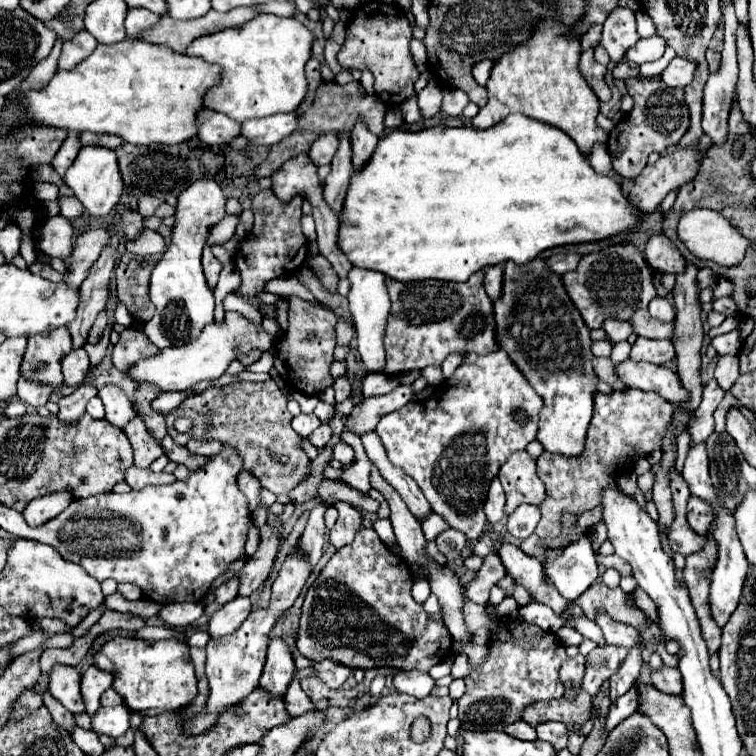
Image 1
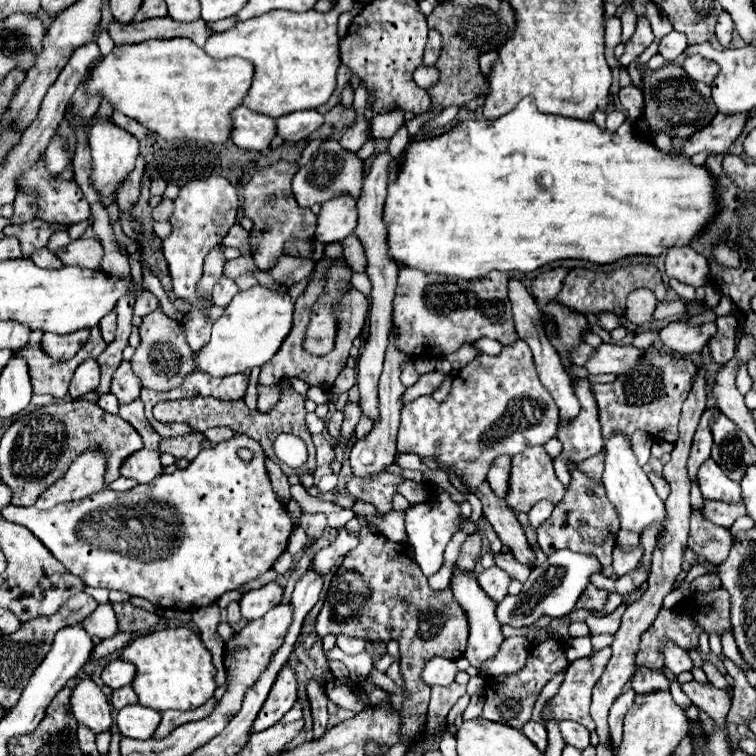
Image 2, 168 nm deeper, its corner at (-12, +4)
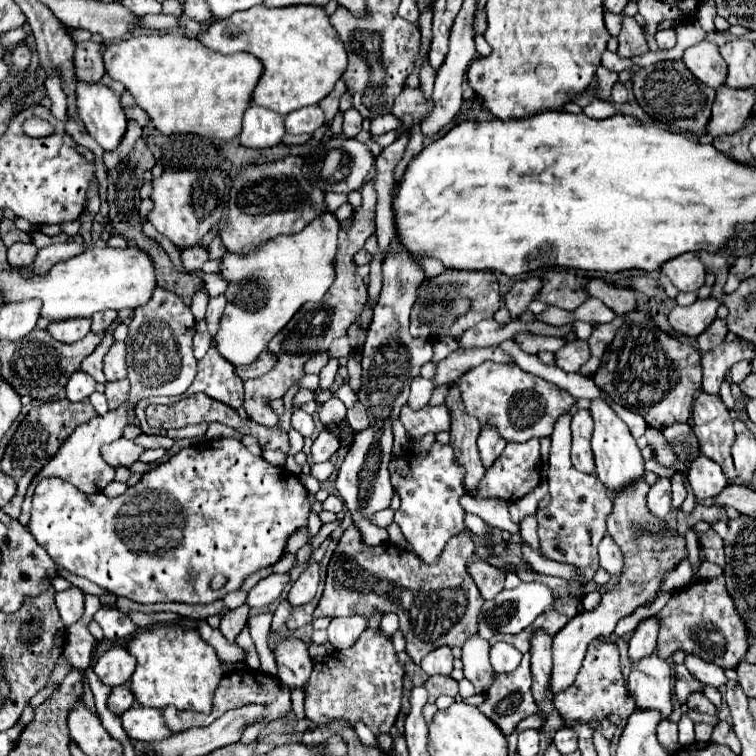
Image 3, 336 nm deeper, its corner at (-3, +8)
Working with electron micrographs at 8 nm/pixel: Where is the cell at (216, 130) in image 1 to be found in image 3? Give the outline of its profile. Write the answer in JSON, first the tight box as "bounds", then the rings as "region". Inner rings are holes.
{"bounds":[239,105,285,149],"region":[[[251,105],[243,115],[243,129],[239,133],[239,143],[251,149],[273,147],[285,135],[283,117],[275,111]]]}

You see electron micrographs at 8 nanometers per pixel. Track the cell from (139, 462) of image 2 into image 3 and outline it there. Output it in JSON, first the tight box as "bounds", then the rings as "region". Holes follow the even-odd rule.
{"bounds":[101,439,145,467],"region":[[[115,439],[113,443],[109,445],[103,445],[101,449],[105,461],[111,465],[111,467],[131,467],[133,463],[139,461],[139,457],[145,453],[143,447],[139,447],[135,441],[129,441],[129,439]]]}

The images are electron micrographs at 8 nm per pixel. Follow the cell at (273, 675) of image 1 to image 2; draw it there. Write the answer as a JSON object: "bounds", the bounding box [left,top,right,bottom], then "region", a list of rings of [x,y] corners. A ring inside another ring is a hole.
{"bounds":[252,665,296,733],"region":[[[286,665],[280,671],[280,675],[278,675],[266,703],[262,705],[262,709],[260,709],[258,717],[256,717],[256,721],[252,723],[252,733],[264,731],[270,725],[278,723],[292,709],[294,703],[296,703],[296,675]]]}

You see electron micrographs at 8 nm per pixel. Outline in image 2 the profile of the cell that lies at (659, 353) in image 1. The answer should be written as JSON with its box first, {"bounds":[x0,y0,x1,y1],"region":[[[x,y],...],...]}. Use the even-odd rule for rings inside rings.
{"bounds":[660,323,716,355],"region":[[[670,323],[660,331],[660,339],[664,347],[678,355],[700,353],[708,339],[716,333],[716,323],[688,325],[688,323]]]}

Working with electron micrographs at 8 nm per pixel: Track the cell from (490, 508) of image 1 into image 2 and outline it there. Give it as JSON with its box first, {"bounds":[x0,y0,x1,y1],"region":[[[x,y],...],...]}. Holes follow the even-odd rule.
{"bounds":[488,457,510,499],"region":[[[496,457],[496,461],[492,461],[488,471],[488,483],[500,499],[506,497],[508,475],[510,475],[510,457]]]}

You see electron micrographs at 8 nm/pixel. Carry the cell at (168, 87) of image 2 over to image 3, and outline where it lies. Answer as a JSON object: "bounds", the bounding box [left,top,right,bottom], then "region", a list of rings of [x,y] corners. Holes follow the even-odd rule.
{"bounds":[105,31,261,139],"region":[[[181,31],[169,33],[153,33],[153,35],[137,35],[125,41],[117,41],[105,47],[105,73],[123,83],[125,91],[129,91],[135,103],[149,115],[151,123],[163,135],[175,133],[193,133],[199,135],[199,125],[203,125],[203,137],[207,139],[233,139],[239,135],[243,111],[251,99],[251,93],[261,77],[261,65],[257,57],[249,53],[233,53],[221,55],[207,47],[203,47],[195,37],[187,37]]]}

